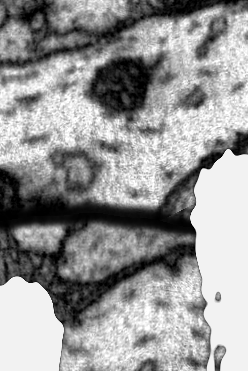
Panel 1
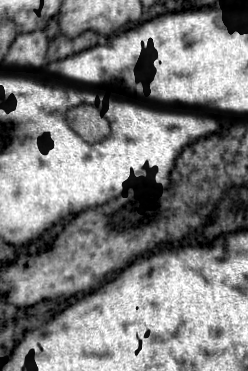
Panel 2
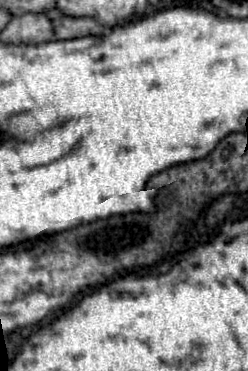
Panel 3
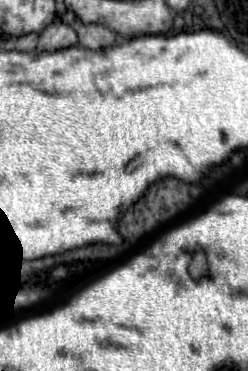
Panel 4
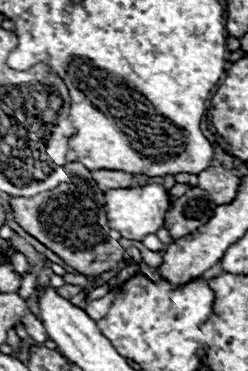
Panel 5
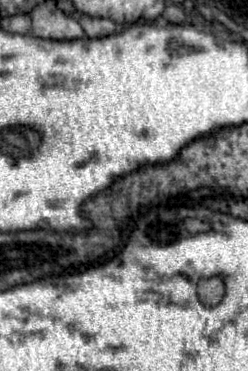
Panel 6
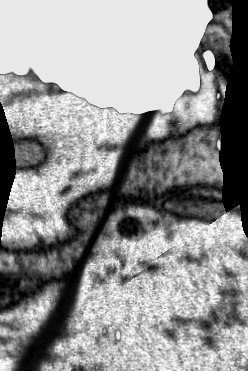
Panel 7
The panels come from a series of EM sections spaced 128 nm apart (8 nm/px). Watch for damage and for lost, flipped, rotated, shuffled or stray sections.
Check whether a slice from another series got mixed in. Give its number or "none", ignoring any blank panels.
5

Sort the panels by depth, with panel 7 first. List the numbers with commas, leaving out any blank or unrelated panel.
7, 6, 4, 3, 2, 1

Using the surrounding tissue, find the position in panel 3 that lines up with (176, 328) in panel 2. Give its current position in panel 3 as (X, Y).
(185, 341)

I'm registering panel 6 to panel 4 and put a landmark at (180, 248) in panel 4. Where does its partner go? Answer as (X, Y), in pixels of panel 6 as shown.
(193, 267)

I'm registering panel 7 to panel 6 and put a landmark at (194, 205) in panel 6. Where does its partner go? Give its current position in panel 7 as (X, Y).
(163, 204)

